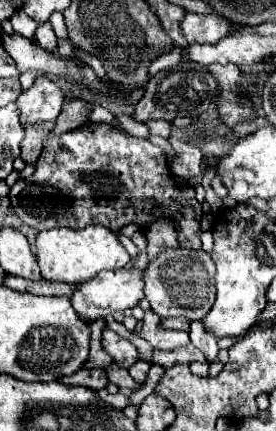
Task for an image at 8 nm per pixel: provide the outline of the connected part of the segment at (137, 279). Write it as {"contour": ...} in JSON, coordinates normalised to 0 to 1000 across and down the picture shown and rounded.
{"contour":[[[424,624],[424,629],[366,629],[344,647],[293,657],[286,671],[272,675],[272,684],[257,689],[264,717],[286,726],[293,740],[308,745],[344,745],[344,740],[373,740],[395,735],[417,722],[453,722],[453,717],[482,717],[489,708],[504,708],[504,698],[525,689],[518,680],[518,638],[525,629],[504,624]]]}

